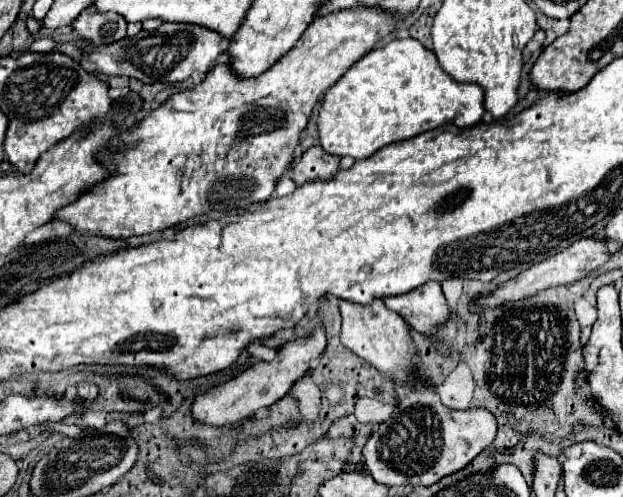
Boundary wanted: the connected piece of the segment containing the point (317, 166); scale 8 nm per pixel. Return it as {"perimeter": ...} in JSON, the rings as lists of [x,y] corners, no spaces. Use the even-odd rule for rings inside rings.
{"perimeter":[[[320,145],[310,147],[302,153],[302,157],[292,167],[292,179],[296,185],[310,183],[310,181],[328,181],[340,169],[340,159],[328,155]]]}

